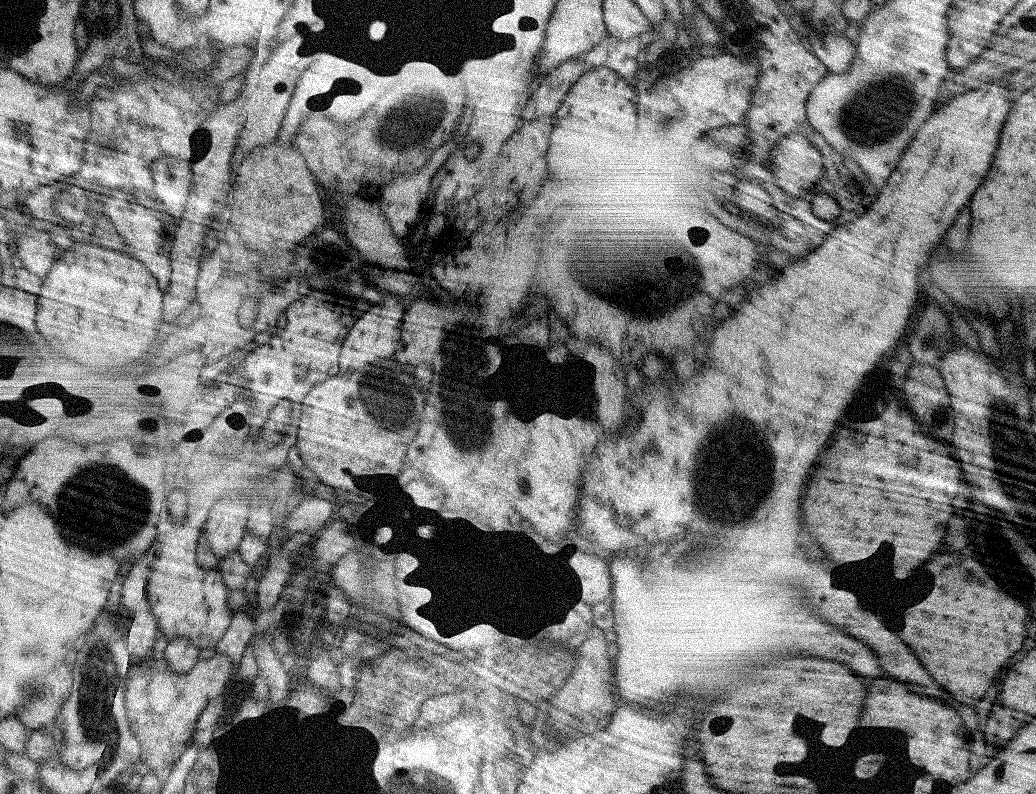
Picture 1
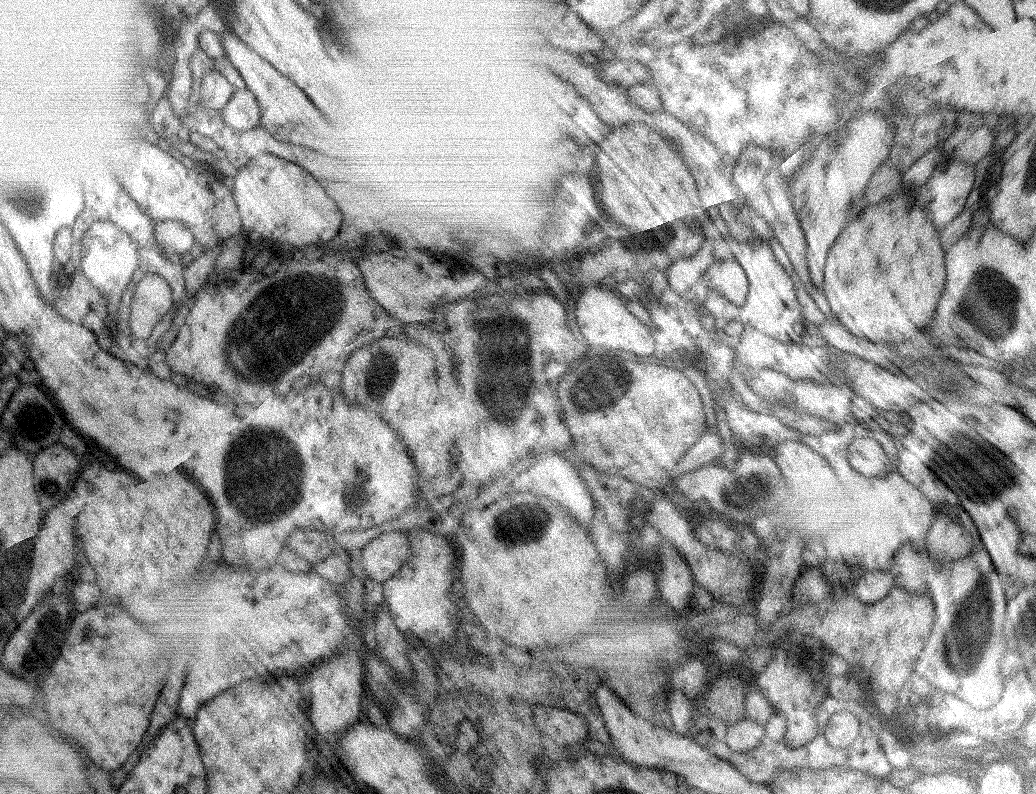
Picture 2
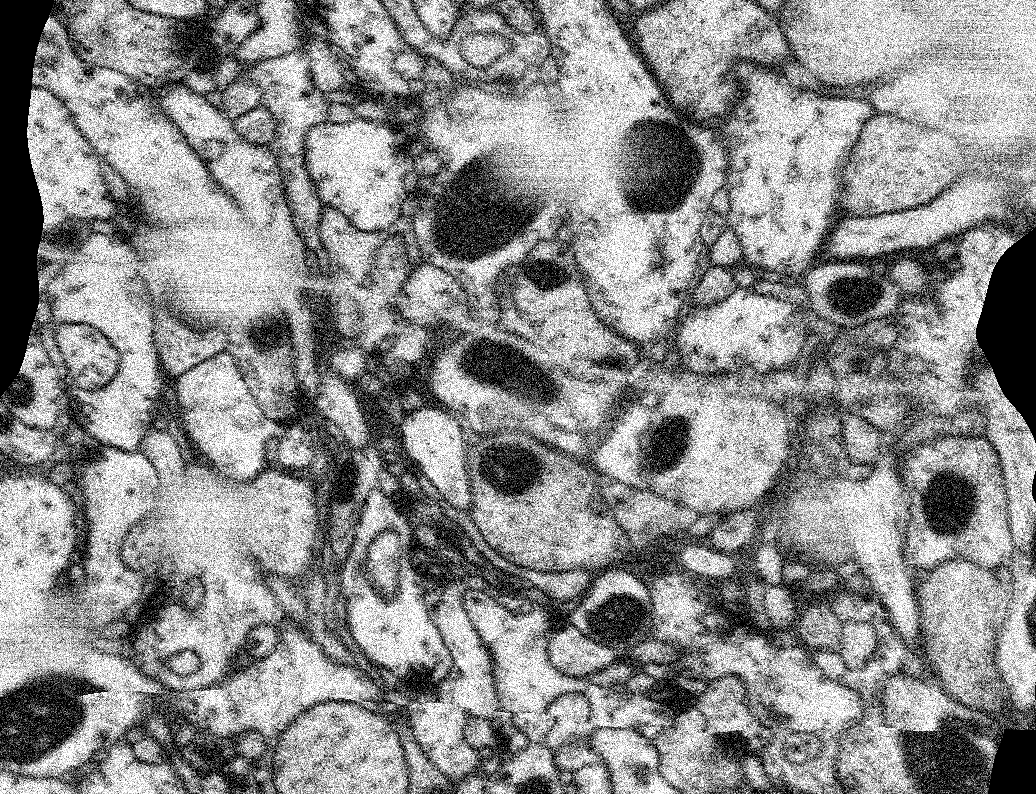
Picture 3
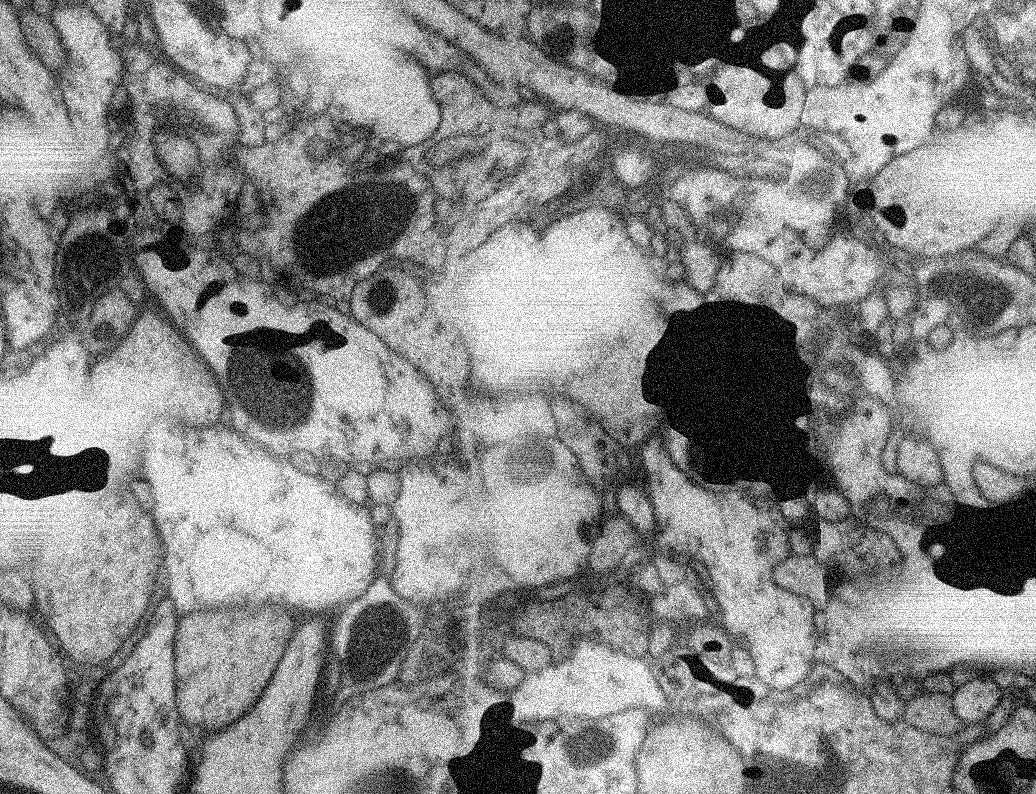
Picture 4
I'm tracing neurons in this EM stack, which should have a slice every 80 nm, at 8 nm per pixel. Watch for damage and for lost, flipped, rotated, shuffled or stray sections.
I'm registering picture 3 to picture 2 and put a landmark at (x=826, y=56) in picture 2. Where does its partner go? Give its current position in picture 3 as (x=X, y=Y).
(x=167, y=683)

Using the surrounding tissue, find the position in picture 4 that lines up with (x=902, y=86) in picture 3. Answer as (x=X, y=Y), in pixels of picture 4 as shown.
(x=136, y=656)

